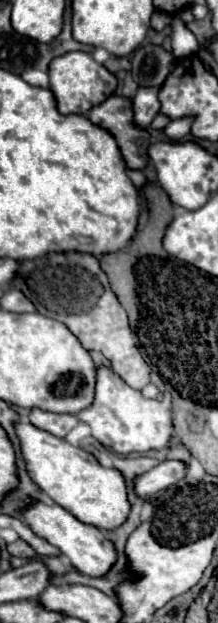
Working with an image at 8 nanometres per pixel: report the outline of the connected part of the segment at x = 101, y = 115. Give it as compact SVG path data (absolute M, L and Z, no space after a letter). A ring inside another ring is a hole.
M125 96L107 98L103 104L95 106L89 112L89 120L109 130L117 138L129 168L143 170L147 164L151 164L151 158L147 158L147 148L149 148L147 130L135 126L133 106L129 98ZM141 138L145 140L141 142Z

